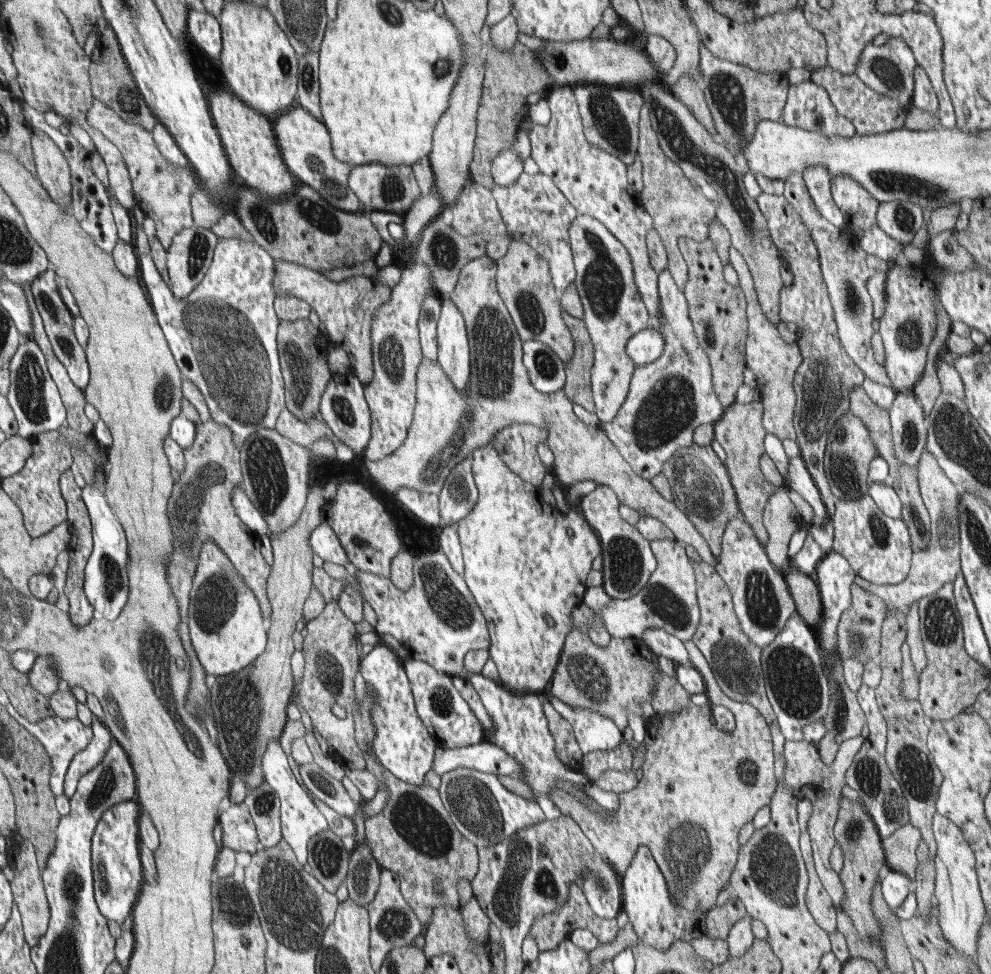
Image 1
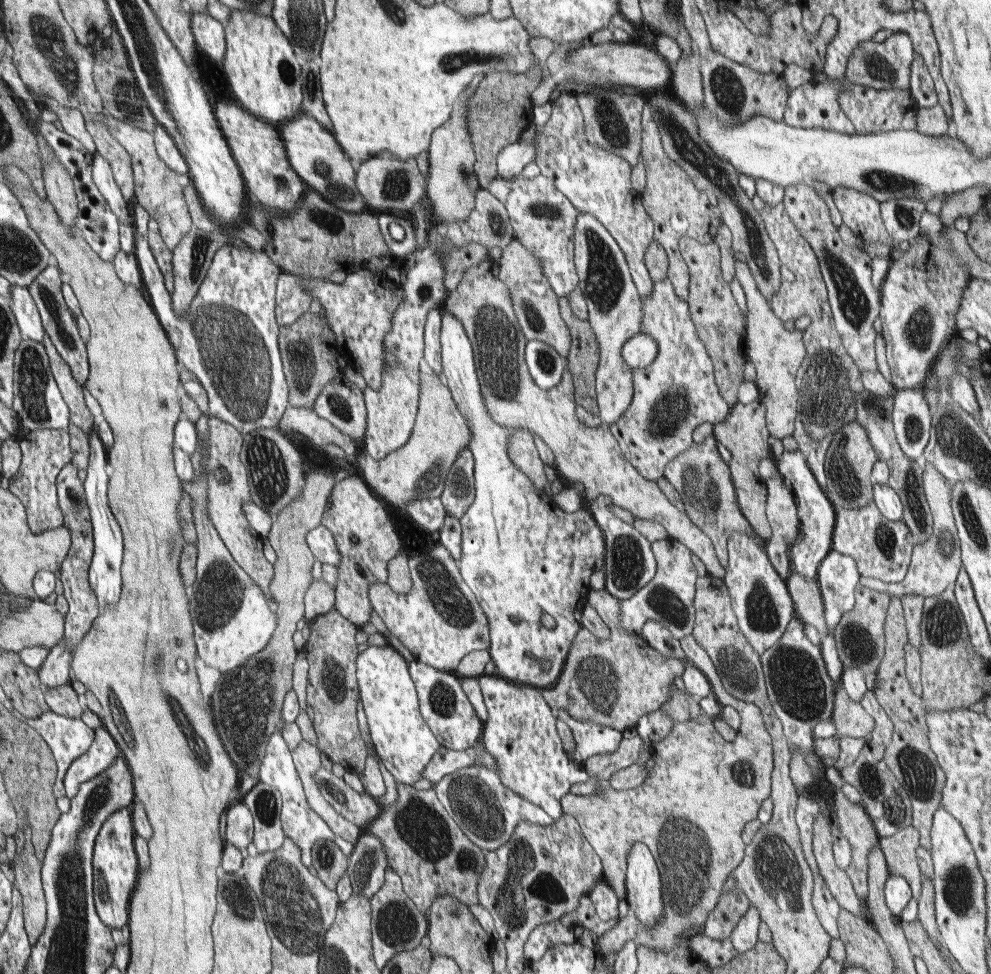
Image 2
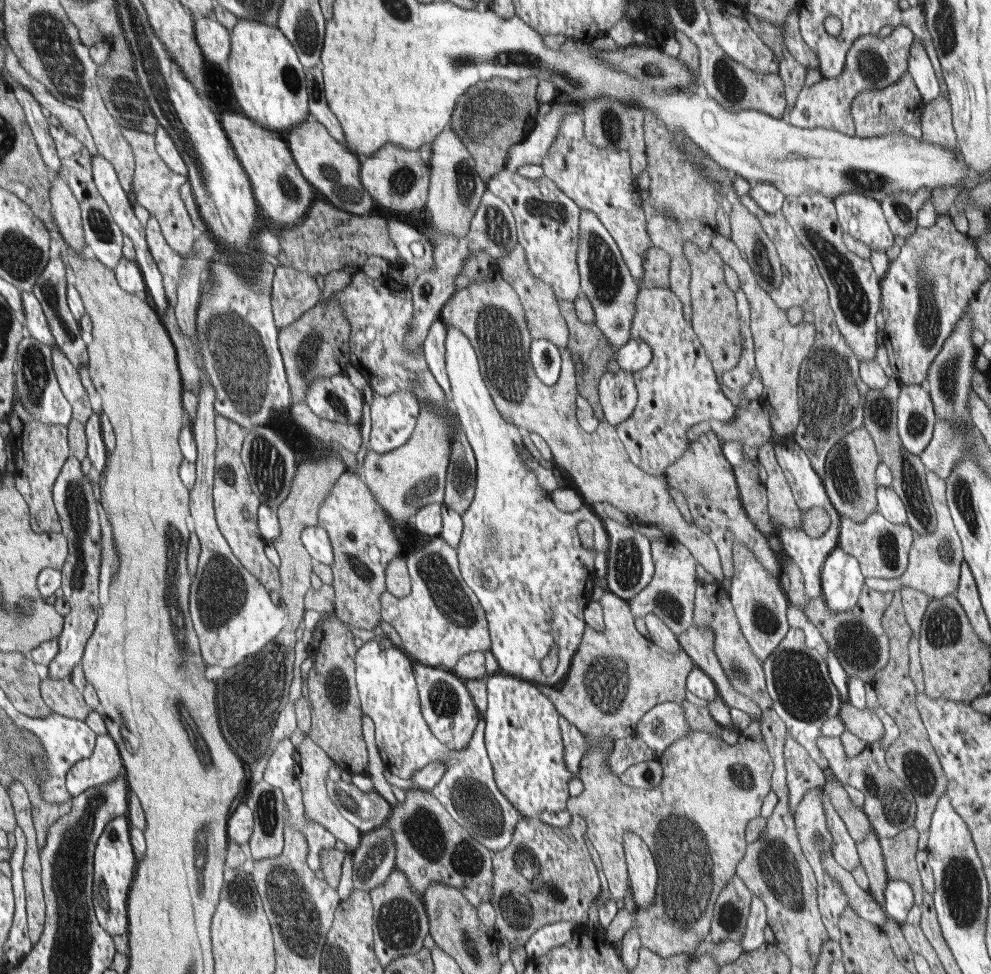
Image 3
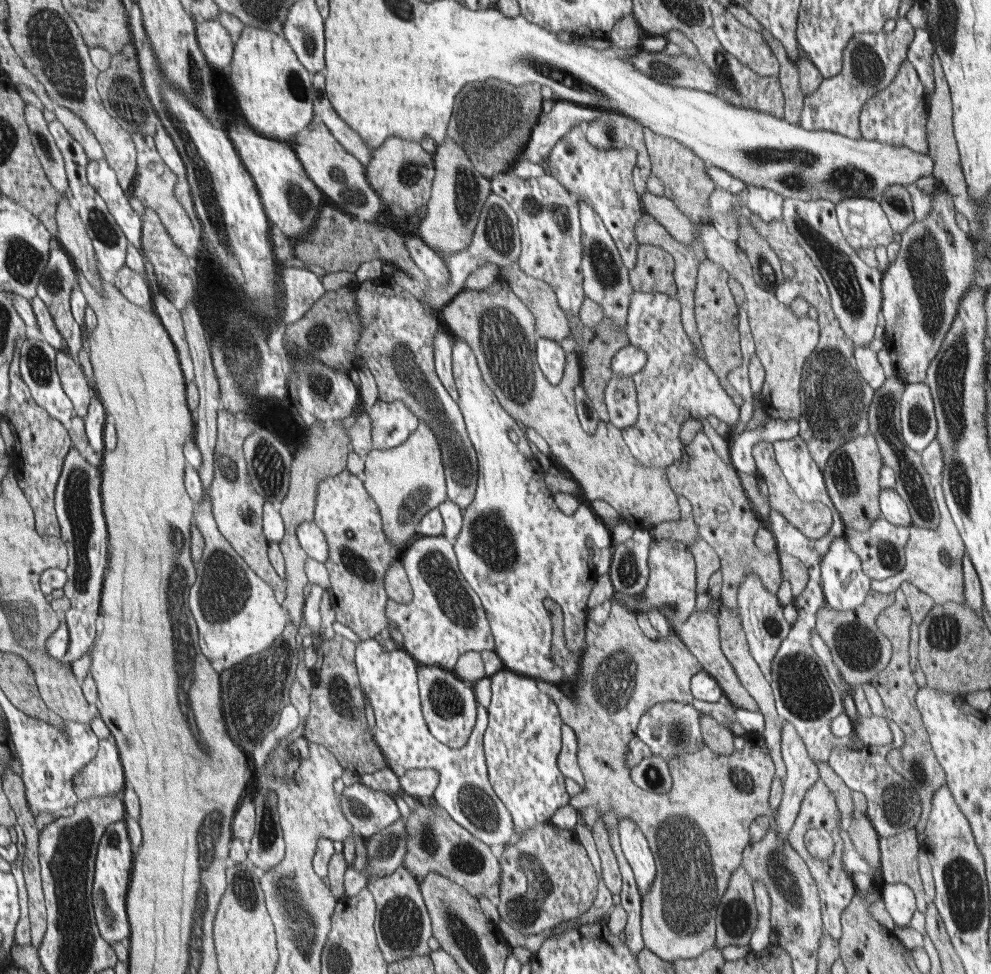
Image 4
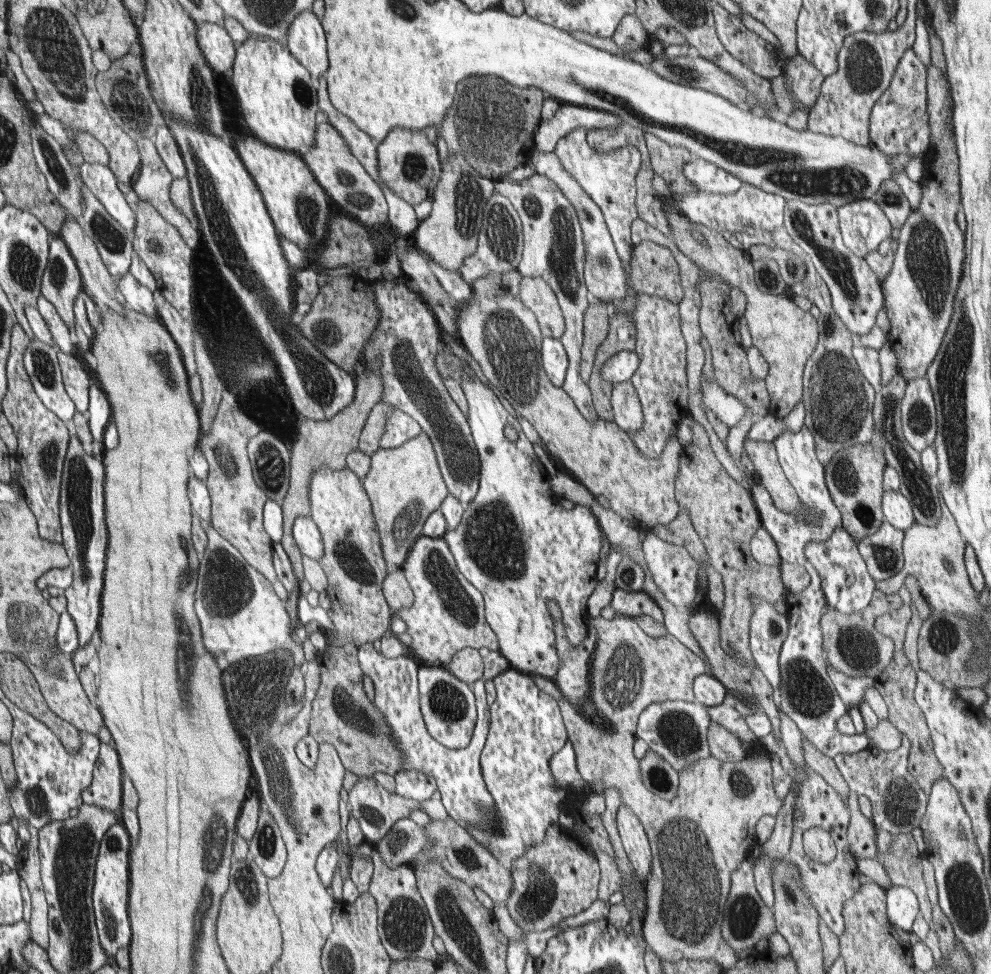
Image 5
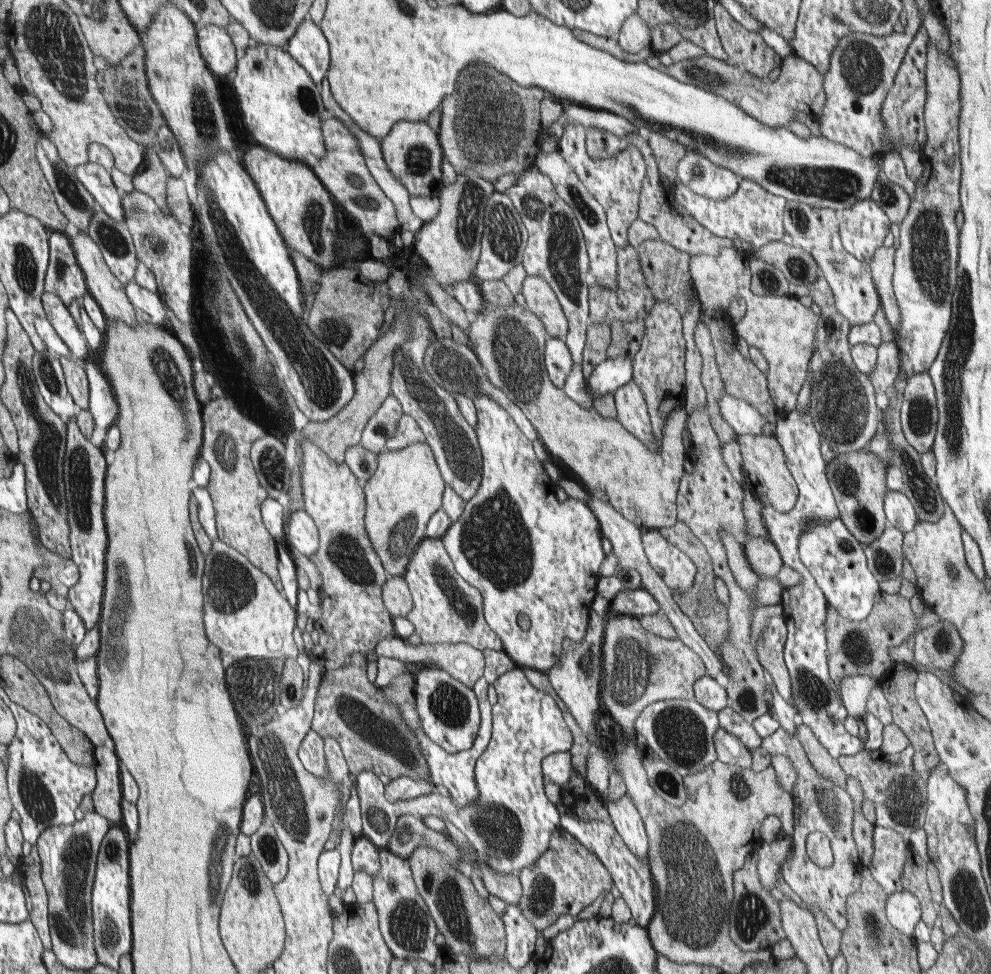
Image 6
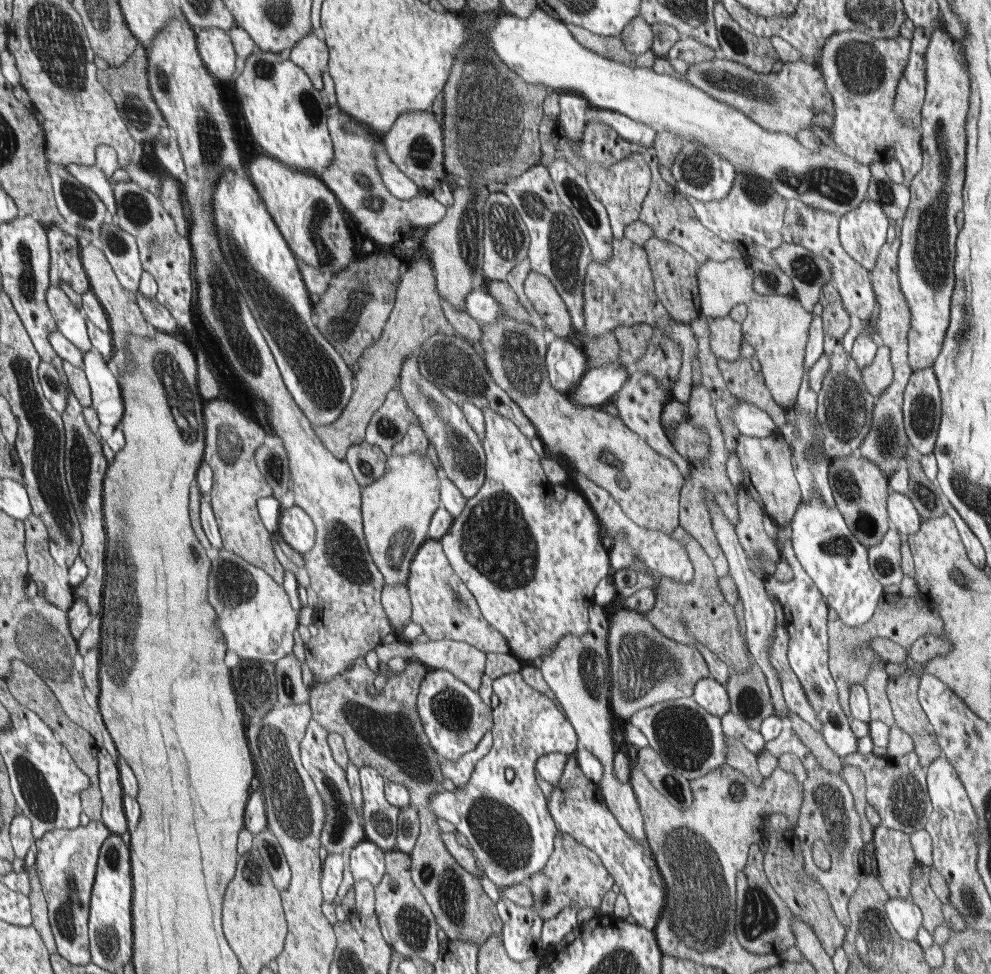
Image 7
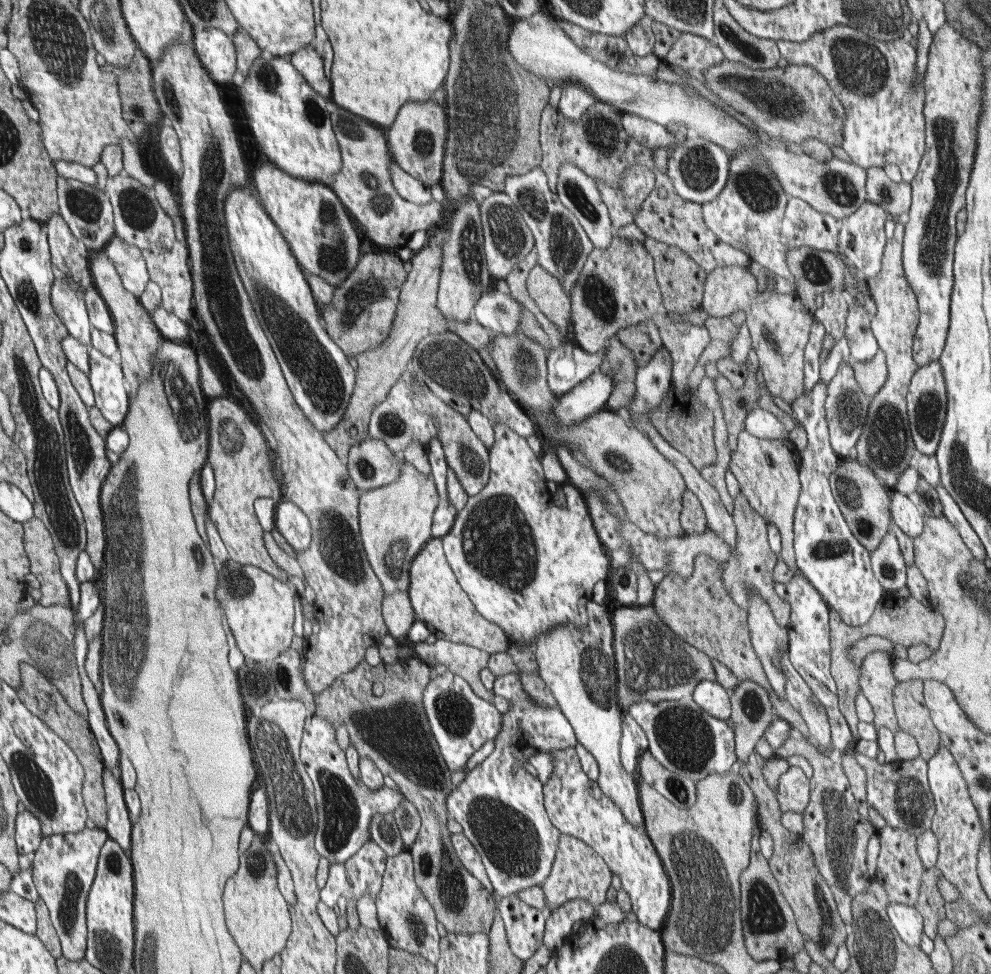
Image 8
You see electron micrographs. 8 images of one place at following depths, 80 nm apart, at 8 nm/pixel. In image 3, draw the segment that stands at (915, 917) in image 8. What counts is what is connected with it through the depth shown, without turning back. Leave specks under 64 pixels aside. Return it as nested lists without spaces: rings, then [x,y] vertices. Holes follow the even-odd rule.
[[[889,880],[884,891],[885,912],[900,925],[906,921],[910,909],[915,905],[912,887],[902,880]]]

